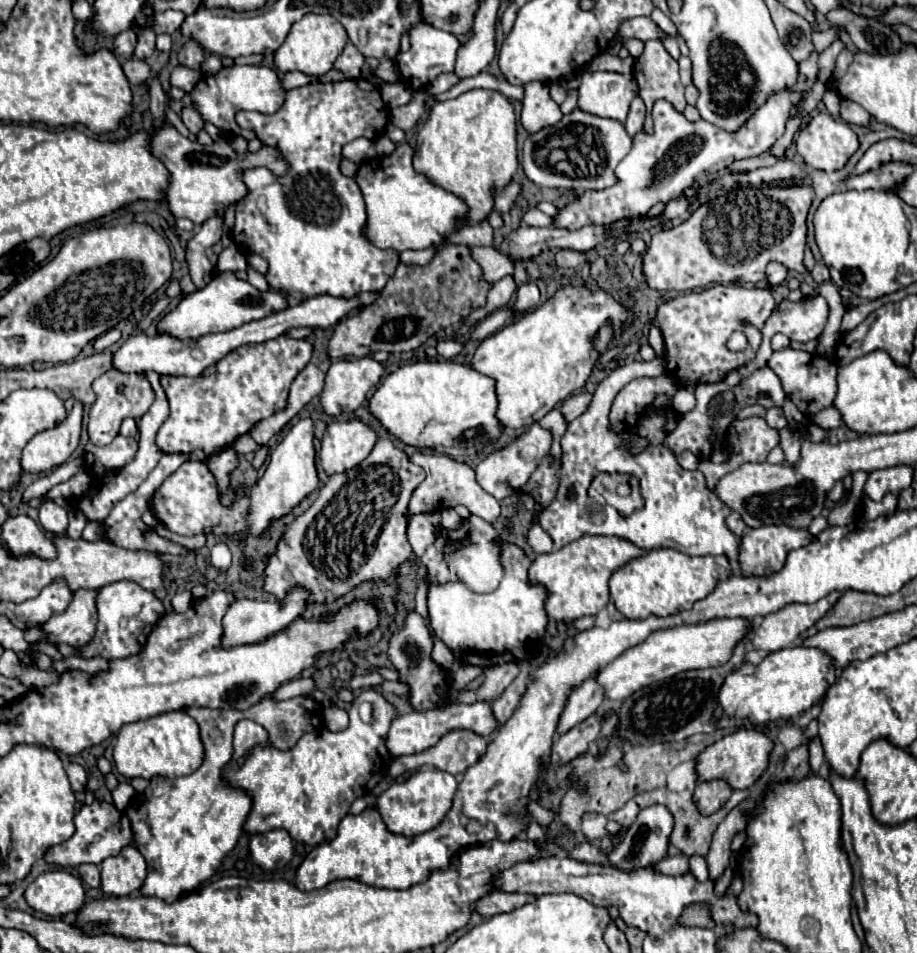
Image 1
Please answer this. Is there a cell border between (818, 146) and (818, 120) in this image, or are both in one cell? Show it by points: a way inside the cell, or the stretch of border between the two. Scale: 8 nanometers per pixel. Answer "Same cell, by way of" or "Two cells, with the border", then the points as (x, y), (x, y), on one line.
Same cell, by way of (816, 133)

